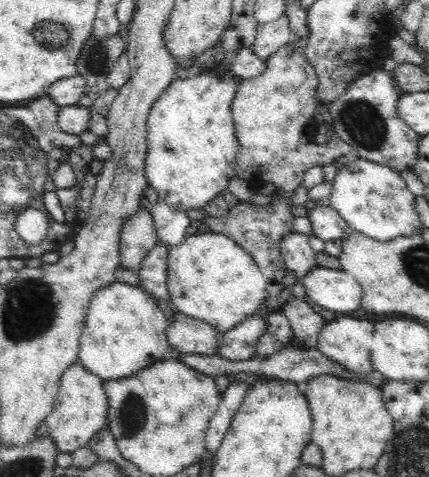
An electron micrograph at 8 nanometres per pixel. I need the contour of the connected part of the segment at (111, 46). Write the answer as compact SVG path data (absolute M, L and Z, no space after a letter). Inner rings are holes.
M92 31L89 33L75 63L77 73L86 83L77 106L90 109L96 99L109 91L108 72L115 61L127 53L126 43L119 34L96 39Z

